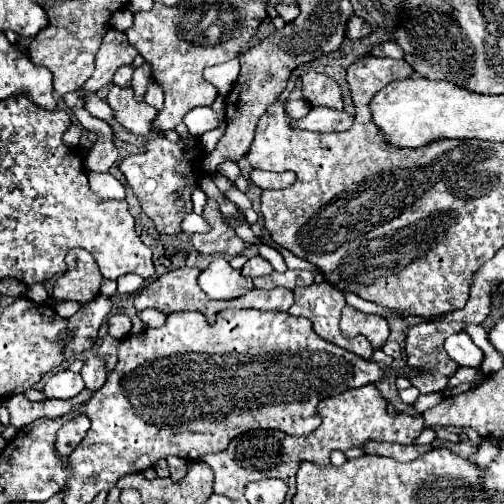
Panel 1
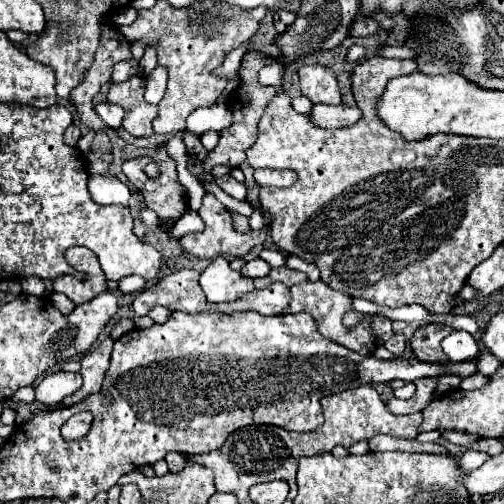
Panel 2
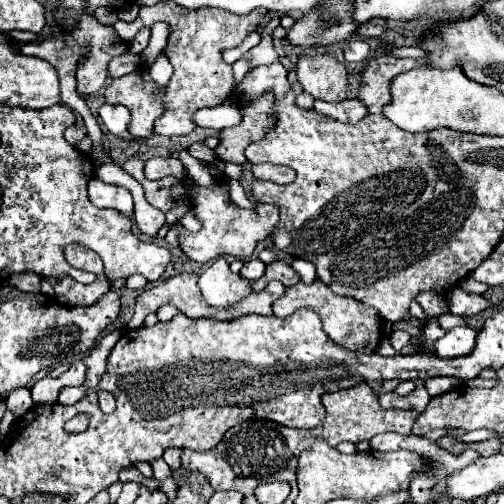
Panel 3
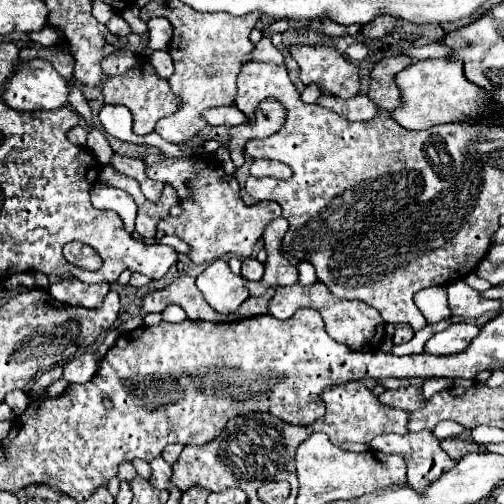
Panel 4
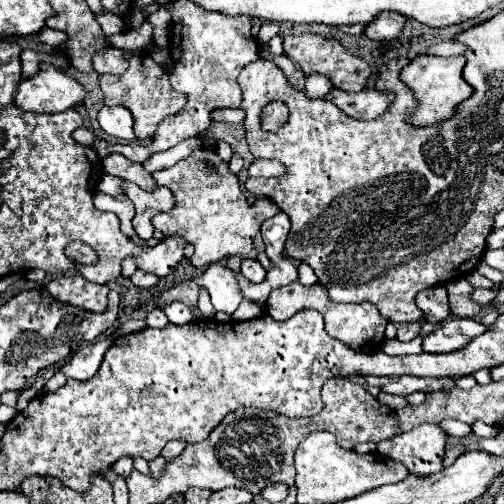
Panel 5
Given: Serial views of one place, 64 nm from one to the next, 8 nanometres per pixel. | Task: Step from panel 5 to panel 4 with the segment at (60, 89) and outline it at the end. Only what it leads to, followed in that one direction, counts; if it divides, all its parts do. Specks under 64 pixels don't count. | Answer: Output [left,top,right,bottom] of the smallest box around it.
[4,58,70,110]

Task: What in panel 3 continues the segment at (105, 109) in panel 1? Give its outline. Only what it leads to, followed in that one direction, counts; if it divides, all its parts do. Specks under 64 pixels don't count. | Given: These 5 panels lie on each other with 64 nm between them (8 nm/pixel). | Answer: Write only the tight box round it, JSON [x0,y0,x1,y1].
[98,104,142,141]

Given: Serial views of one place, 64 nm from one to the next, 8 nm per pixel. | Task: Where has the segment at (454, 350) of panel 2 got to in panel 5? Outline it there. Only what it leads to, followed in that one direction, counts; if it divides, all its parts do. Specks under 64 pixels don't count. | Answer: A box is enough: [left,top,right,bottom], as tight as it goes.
[422,318,488,354]

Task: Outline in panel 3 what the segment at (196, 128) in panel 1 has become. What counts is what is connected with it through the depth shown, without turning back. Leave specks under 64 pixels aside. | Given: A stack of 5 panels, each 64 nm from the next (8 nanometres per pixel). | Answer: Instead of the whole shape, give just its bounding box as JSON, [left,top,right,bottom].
[194,104,240,130]

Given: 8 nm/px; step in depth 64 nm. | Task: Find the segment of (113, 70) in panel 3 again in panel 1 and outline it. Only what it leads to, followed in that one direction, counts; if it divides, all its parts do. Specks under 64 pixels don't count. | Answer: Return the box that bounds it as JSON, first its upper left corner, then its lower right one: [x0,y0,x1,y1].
[114,66,134,86]

